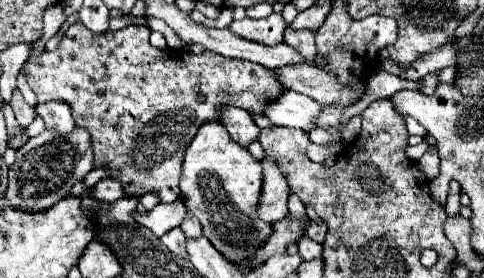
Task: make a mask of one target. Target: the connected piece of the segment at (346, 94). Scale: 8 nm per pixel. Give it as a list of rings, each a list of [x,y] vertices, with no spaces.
[[[299,64],[299,66],[283,66],[279,70],[271,70],[279,82],[287,90],[295,90],[299,94],[307,94],[319,104],[351,104],[355,98],[361,98],[365,92],[365,82],[359,82],[351,88],[339,86],[333,74],[323,72],[315,64]]]

